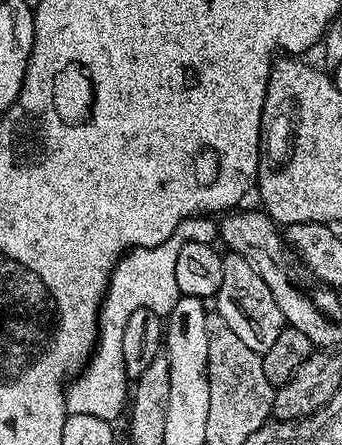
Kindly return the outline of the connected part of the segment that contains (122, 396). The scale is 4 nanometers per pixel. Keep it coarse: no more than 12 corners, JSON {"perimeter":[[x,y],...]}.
{"perimeter":[[207,218],[115,264],[86,368],[66,385],[70,415],[115,422],[129,404],[121,338],[138,308],[178,300],[177,254],[214,245]]}

